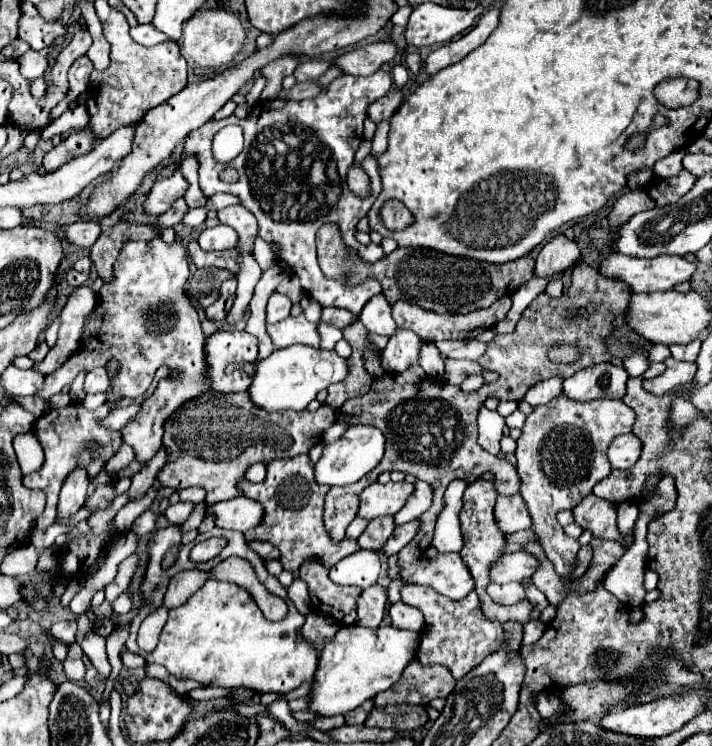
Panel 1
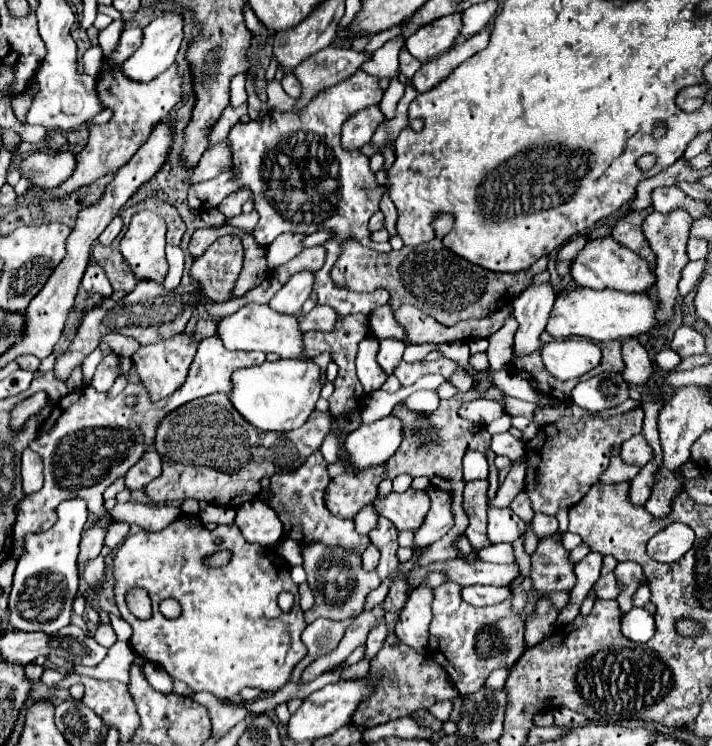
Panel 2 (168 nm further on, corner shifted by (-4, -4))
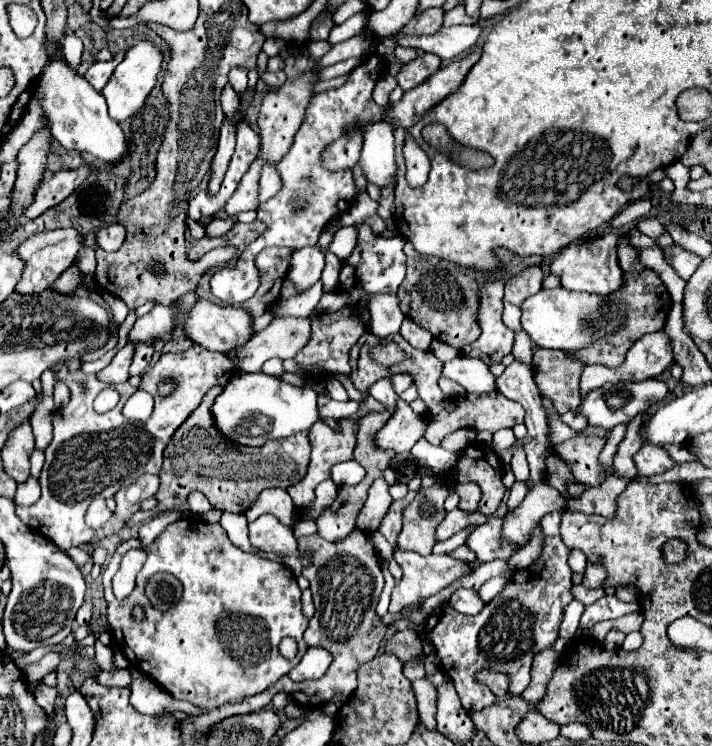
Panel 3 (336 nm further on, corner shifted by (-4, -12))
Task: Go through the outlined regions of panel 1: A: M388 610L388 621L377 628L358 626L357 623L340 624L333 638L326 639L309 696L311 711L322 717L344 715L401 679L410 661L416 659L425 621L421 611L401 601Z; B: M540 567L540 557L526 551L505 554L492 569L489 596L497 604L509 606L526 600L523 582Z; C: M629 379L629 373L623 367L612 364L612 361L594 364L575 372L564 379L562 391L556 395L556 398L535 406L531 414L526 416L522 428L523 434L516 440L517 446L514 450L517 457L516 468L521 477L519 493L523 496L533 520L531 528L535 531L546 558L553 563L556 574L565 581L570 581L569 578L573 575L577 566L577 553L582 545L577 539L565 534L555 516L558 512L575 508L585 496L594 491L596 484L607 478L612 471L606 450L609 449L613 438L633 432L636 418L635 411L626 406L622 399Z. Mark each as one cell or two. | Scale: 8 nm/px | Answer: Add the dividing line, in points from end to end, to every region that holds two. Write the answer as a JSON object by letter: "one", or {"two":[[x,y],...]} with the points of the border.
{"A":{"two":[[387,621],[396,627],[420,632]]},"B":{"two":[[492,583],[517,581],[522,583]]},"C":{"two":[[562,391],[569,397],[581,401],[595,398],[621,399]]}}

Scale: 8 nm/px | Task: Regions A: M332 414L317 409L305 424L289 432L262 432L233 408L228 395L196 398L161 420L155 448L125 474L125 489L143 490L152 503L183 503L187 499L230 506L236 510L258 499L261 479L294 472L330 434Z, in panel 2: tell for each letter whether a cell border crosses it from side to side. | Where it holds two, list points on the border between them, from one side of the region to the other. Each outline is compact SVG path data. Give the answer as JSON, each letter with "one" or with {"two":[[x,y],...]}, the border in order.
{"A":{"two":[[156,448],[161,461],[161,472],[144,487]]}}

